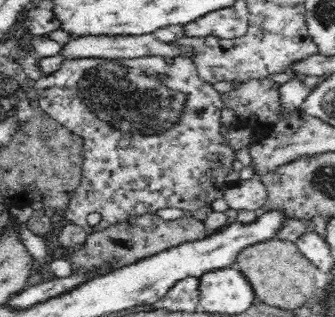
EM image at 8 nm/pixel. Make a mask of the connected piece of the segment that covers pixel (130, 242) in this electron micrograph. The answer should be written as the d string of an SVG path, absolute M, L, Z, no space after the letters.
M157 213L145 214L139 217L128 218L123 222L110 225L98 233L88 233L86 241L78 249L66 253L66 259L73 268L80 266L82 270L89 272L94 266L102 266L102 272L108 273L110 265L113 269L130 265L145 257L172 249L188 241L196 241L206 238L206 227L202 221L192 216L174 220L163 220Z

